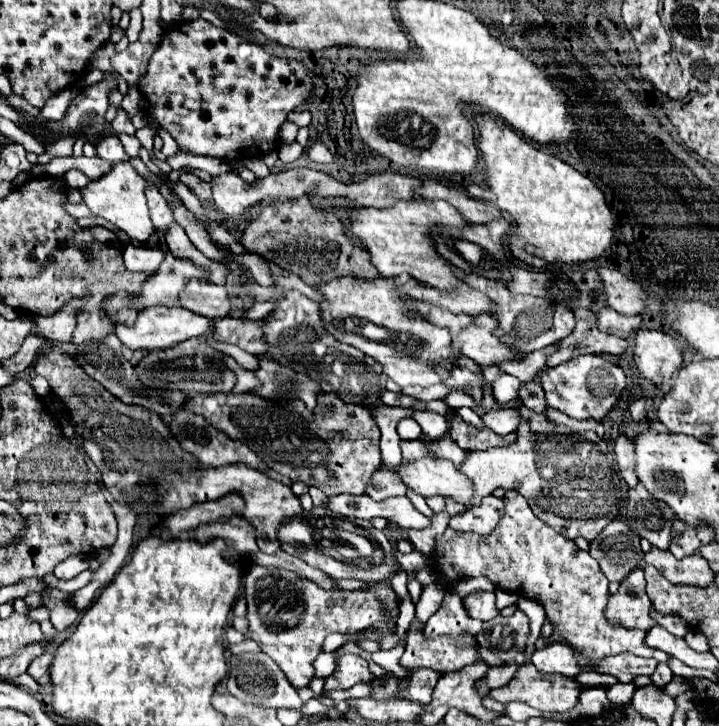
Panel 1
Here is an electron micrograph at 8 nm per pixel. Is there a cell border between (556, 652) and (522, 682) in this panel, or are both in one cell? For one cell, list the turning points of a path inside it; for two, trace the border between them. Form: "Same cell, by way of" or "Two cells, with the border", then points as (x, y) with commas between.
Two cells, with the border (530, 662), (538, 669), (538, 672), (543, 673), (543, 675), (561, 674), (562, 676), (567, 676), (570, 678), (578, 677)

